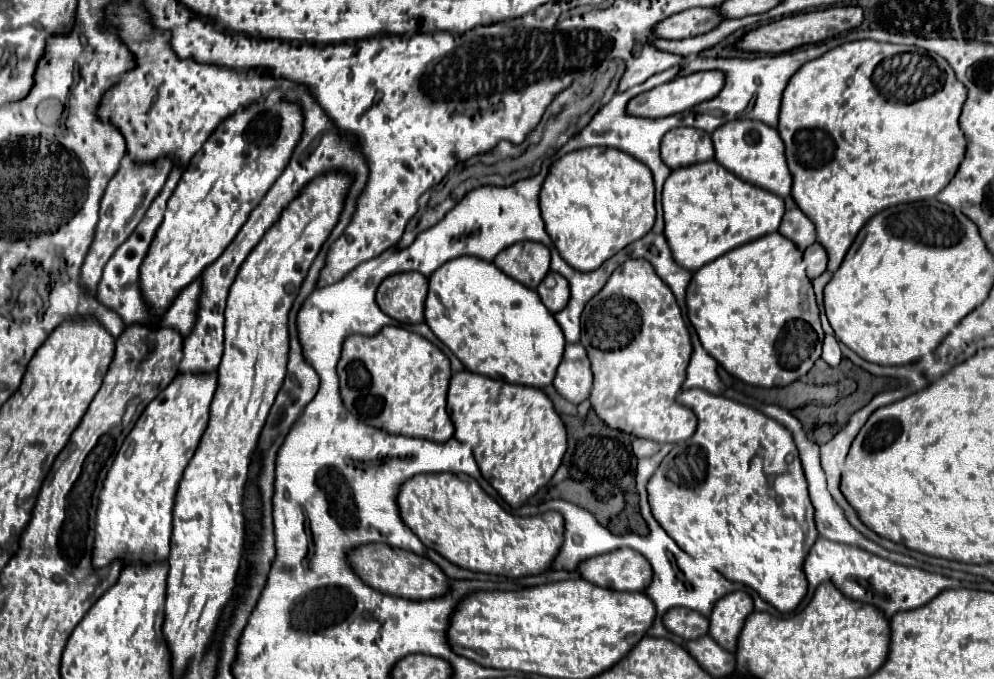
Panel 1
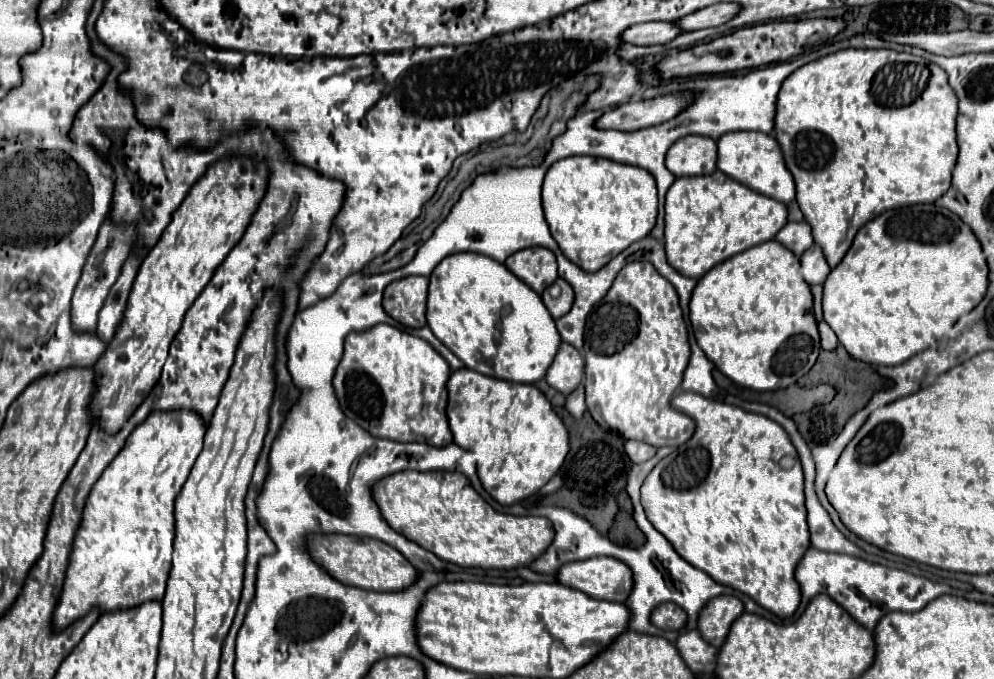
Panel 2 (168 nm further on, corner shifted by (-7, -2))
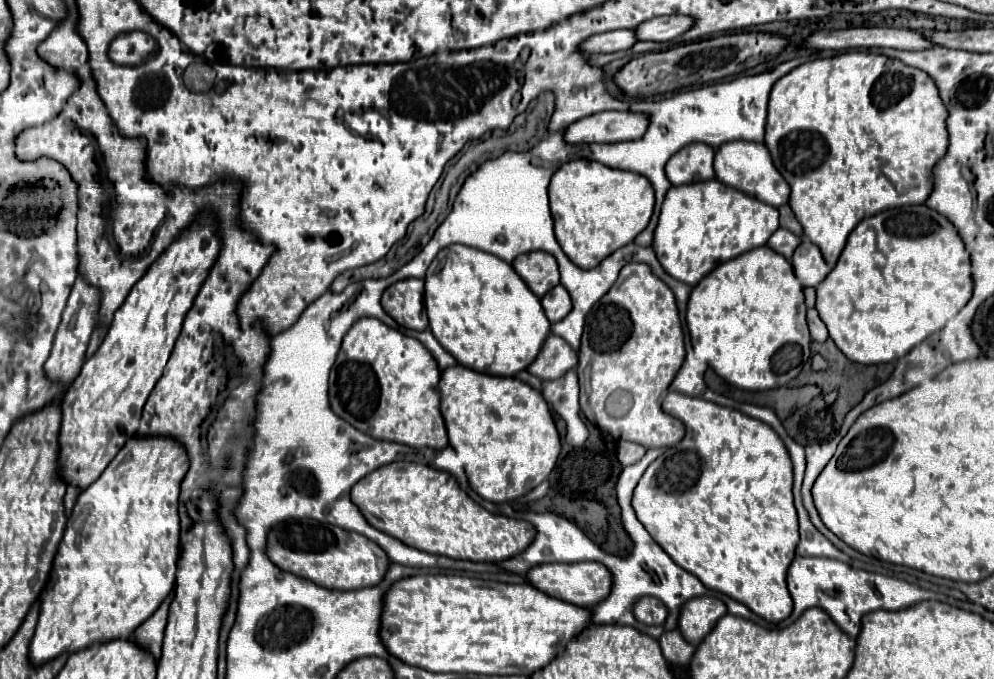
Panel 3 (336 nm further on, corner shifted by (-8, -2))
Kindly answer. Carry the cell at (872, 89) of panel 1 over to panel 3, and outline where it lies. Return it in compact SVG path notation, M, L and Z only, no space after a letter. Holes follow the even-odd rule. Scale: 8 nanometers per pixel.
M848 51L848 53L840 53L828 59L814 59L808 61L800 67L796 67L794 71L790 71L788 75L784 75L782 79L776 81L776 85L772 87L770 93L770 103L768 103L768 121L766 121L766 147L774 159L776 169L782 173L782 177L788 181L792 193L790 193L790 207L796 215L796 219L802 223L804 227L804 235L816 243L826 259L826 263L830 267L834 267L834 263L838 261L846 239L850 235L850 231L866 217L886 211L886 209L894 209L894 207L904 207L904 205L920 205L924 203L930 193L932 193L932 169L934 165L946 155L948 151L948 129L946 129L946 119L948 119L948 111L938 95L938 87L934 81L930 81L930 77L926 73L922 73L916 67L904 65L900 59L890 59L886 55L878 55L878 53L864 53L864 51Z

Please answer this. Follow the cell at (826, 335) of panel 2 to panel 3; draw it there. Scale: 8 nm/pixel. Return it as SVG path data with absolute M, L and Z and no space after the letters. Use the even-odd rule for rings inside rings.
M808 309L808 327L810 327L810 335L812 335L812 341L818 341L818 343L824 343L828 339L828 331L826 331L826 325L822 323L822 319L818 317L816 309Z

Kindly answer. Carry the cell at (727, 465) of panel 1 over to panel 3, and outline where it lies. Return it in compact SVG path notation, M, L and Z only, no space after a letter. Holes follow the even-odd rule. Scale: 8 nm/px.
M670 391L662 409L686 425L686 437L662 453L634 489L632 507L654 541L708 589L730 595L770 623L792 613L786 571L798 547L792 459L766 423L700 397Z

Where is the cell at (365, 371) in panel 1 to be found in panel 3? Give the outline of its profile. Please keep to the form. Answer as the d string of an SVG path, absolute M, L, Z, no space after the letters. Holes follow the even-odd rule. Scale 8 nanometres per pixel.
M364 317L344 335L330 373L330 405L338 417L374 439L444 449L448 433L440 413L438 383L438 363L422 343L378 319Z

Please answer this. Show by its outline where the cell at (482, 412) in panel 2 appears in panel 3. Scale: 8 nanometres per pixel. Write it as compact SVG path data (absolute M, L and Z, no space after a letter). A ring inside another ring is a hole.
M454 365L442 373L440 393L442 393L442 415L446 421L450 445L456 449L456 457L462 463L464 473L466 469L470 485L480 497L492 503L514 501L530 493L550 475L562 451L562 445L548 403L536 389L532 389L530 385L522 383L516 377L492 377L462 365Z

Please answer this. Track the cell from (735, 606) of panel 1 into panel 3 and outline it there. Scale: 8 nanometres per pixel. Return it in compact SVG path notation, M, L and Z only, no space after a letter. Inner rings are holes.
M696 597L682 607L680 633L688 643L700 645L708 631L712 631L718 619L726 613L728 609L718 597Z

